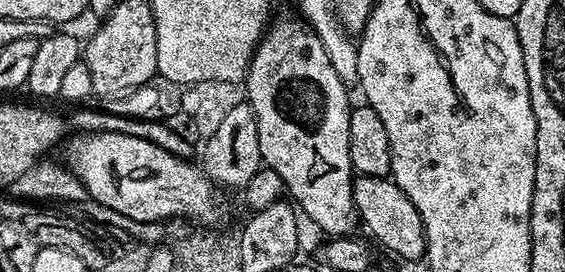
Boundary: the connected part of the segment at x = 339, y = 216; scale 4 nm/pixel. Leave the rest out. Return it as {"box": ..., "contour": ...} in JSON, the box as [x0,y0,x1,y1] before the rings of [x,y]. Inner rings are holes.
{"box":[243,16,359,238],"contour":[[[294,16],[274,19],[266,27],[245,73],[243,91],[259,126],[264,167],[279,174],[304,219],[318,224],[326,237],[336,238],[359,220],[353,197],[350,89],[335,74],[320,38],[304,19]]]}

